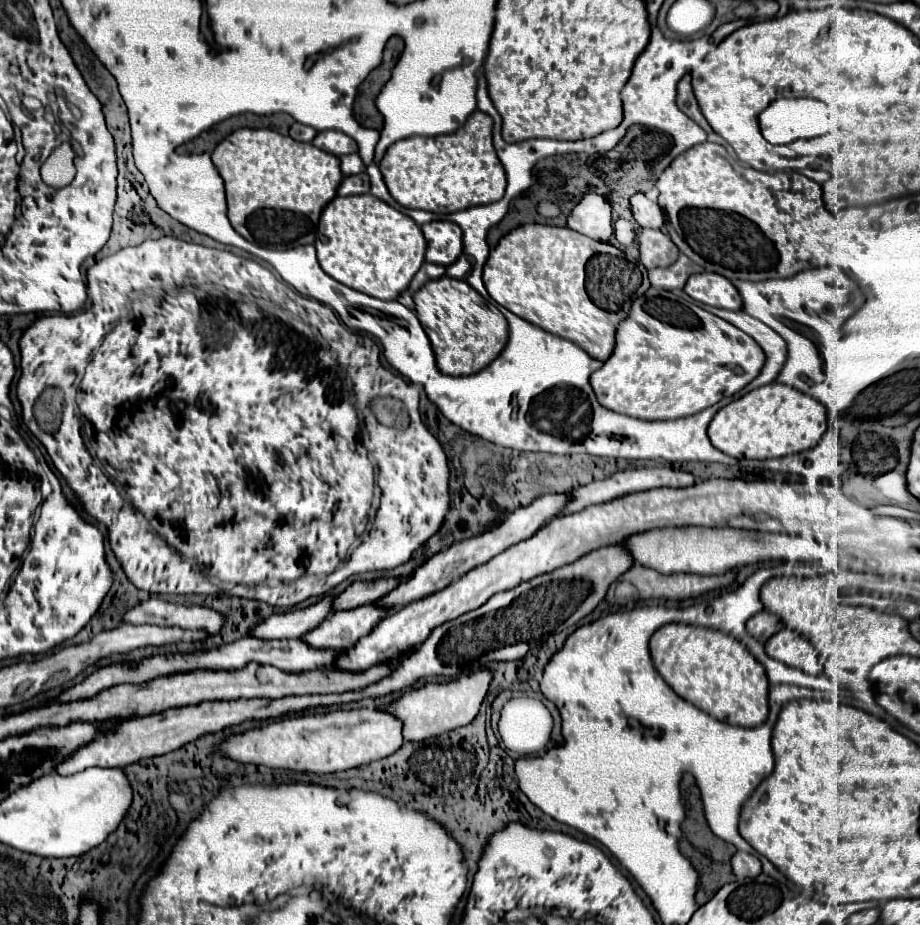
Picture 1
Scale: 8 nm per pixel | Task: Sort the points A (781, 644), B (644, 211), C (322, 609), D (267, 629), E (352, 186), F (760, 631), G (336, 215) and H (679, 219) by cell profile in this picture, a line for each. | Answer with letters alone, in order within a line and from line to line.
A
B
C D
E
F
G
H

